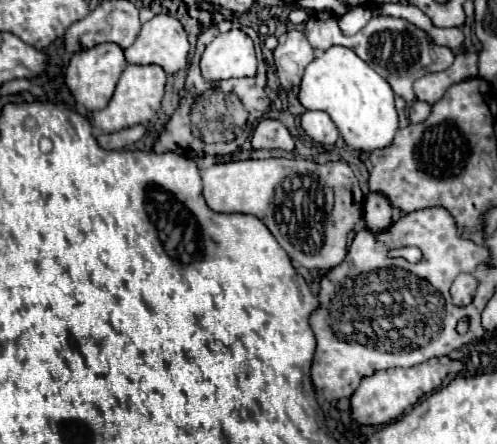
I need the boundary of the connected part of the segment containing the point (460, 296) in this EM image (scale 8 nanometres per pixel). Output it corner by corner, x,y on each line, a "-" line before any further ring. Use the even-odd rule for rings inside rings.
459,275
453,285
451,285
451,301
461,307
461,305
469,305
473,301
477,289
477,281
471,275

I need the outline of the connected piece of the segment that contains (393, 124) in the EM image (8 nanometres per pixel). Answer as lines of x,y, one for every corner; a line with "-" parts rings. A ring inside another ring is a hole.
331,47
307,65
299,85
299,101
305,109
325,111
351,149
371,153
393,143
397,131
395,93
377,71
347,47

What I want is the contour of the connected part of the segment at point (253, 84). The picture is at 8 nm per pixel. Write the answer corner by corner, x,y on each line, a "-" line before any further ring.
255,31
255,35
251,37
255,41
255,51
259,57
259,67
257,67
257,75
255,77
243,77
241,85
229,85
227,91
235,93
239,97
239,101
243,103
243,107
247,109
249,117
247,117
247,125
253,125
255,121
259,121
263,117
265,111
269,111
271,99
267,93
267,79
265,79
265,61
261,55
261,39
259,33

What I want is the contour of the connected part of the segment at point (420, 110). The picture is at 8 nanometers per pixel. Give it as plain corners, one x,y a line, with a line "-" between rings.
415,101
415,103
411,105
411,109
409,109
409,119
411,119
411,123
425,121
427,115
429,115
429,111
431,111
431,105
429,105
429,103
425,103
425,101

